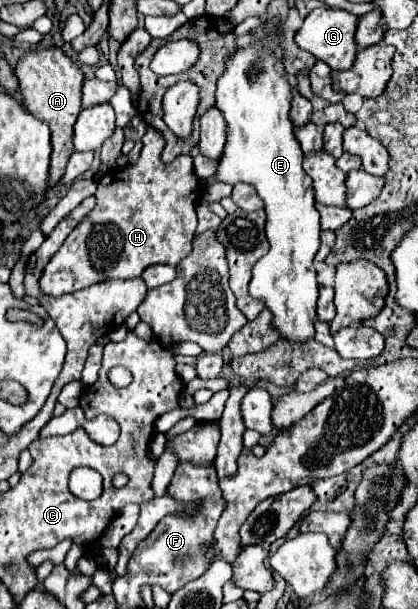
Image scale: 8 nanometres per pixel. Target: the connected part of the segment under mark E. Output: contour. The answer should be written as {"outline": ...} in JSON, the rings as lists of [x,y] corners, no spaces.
{"outline":[[[267,23],[261,25],[261,29],[251,31],[253,41],[247,49],[237,51],[233,59],[229,59],[229,67],[225,67],[225,75],[221,75],[217,83],[217,107],[221,109],[225,123],[227,123],[227,143],[223,149],[221,163],[209,179],[205,179],[205,185],[213,185],[215,181],[225,183],[251,183],[259,197],[265,201],[265,237],[271,245],[269,253],[263,255],[255,267],[253,267],[253,279],[249,283],[249,293],[255,299],[263,299],[265,307],[273,311],[273,327],[281,333],[281,337],[291,341],[305,341],[315,335],[313,321],[315,321],[315,303],[317,303],[317,291],[319,285],[315,281],[315,267],[313,257],[319,249],[319,213],[315,209],[313,199],[313,187],[311,177],[303,171],[303,151],[299,147],[299,141],[293,133],[293,123],[289,119],[289,103],[291,103],[291,87],[289,81],[275,71],[275,63],[283,61],[283,57],[275,57],[269,53],[255,53],[255,47],[263,47],[263,41],[271,41],[271,49],[275,51],[279,47],[279,37],[271,31]]]}

